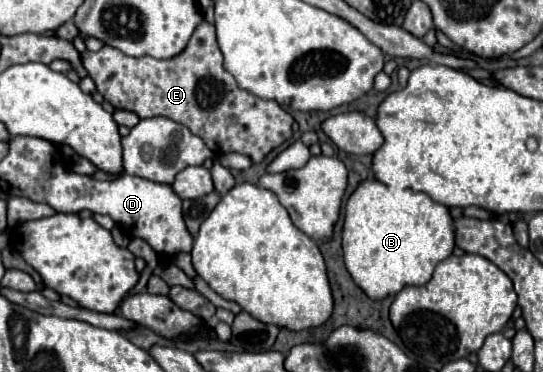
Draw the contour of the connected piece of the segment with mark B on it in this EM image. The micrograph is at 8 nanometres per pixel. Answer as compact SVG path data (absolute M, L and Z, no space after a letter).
M367 179L363 181L347 201L345 225L343 225L343 257L345 267L353 281L371 297L383 299L399 293L405 285L425 285L431 279L435 265L447 259L455 247L453 219L441 203L435 203L429 195L421 197L397 197L387 185Z

